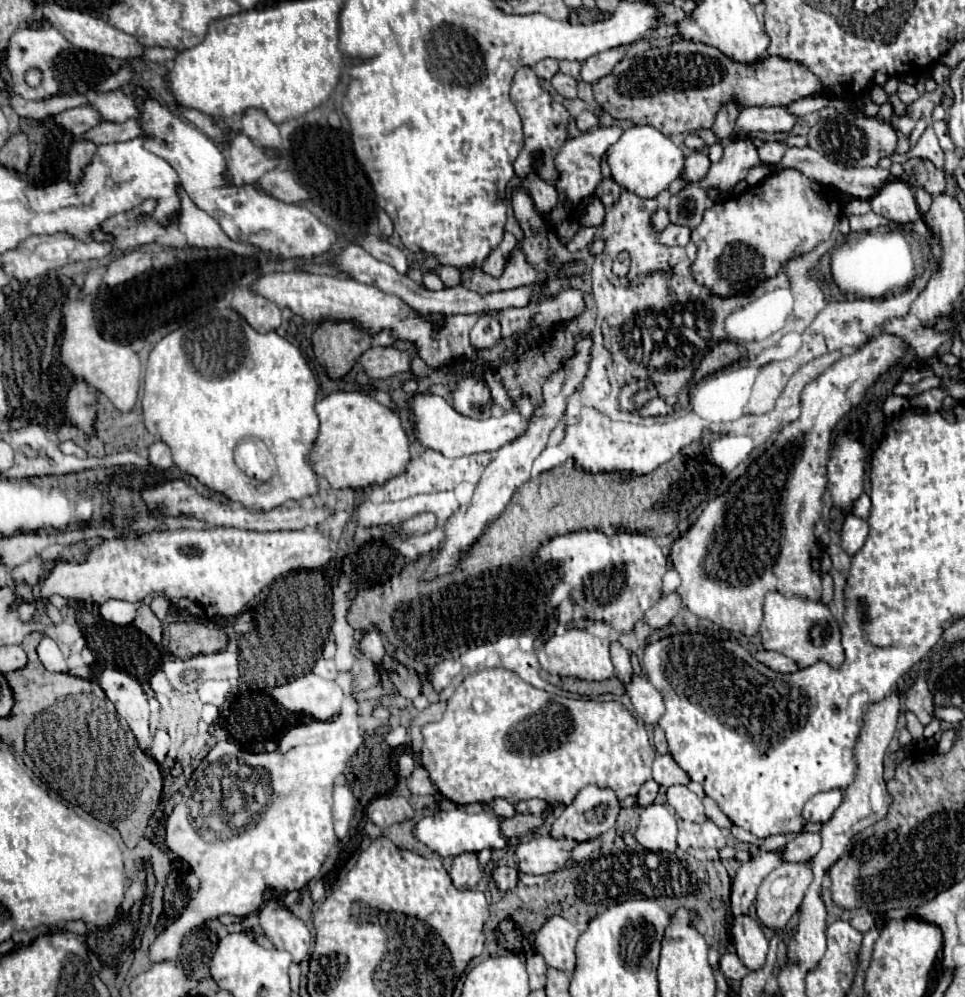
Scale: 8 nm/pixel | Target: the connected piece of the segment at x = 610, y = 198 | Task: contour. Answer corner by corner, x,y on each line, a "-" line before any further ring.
603,179
603,181
597,185
595,195
601,199
601,203
603,203
605,207
611,207
611,205
617,201
617,197
621,195
621,187
619,187
613,179

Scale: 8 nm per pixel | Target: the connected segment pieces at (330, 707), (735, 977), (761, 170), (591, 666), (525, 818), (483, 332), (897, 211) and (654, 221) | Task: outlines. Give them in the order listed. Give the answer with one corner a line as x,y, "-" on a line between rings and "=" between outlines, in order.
313,673
291,679
271,693
291,713
303,713
317,721
327,721
339,715
343,691
335,681
321,679
=
725,953
719,961
719,967
723,971
723,975
731,981
741,981
749,969
745,969
745,965
741,965
741,959
737,957
737,953
=
757,165
749,170
747,175
746,182
747,184
752,187
759,184
769,173
774,173
774,169
770,169
765,165
=
593,623
584,629
571,629
563,635
553,635
549,637
543,647
537,651
539,665
559,677
577,677
585,681
605,681
615,675
615,667
609,657
609,625
=
515,815
511,819
505,819
505,825
501,825
501,829
505,829
509,837
523,837
533,829
541,827
543,821
545,815
=
481,315
471,329
471,345
475,349
493,349
497,343
501,343
501,325
491,315
=
901,179
887,181
877,195
871,197
871,207
877,215
883,215
895,223
909,223
921,217
913,189
=
657,209
657,211
653,213
653,217
651,217
651,225
653,225
653,231
655,231
655,233
661,233
661,231
663,231
663,229
669,225
667,211

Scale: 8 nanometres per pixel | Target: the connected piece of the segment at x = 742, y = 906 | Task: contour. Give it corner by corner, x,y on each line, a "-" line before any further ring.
755,849
749,861
743,861
731,883
731,913
747,913
755,901
761,881
783,863
781,849
761,851

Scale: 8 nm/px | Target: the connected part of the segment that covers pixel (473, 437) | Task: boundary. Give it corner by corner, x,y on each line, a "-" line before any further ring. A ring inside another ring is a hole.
417,393
407,401
407,407
411,411
411,425
417,441
433,451
443,453
445,457
461,457
461,455
473,455
483,451
497,451
501,445
517,439
527,429
527,419
517,413
509,411
501,417
489,417
485,421
471,419
461,413
457,413
443,397
431,395
431,393

